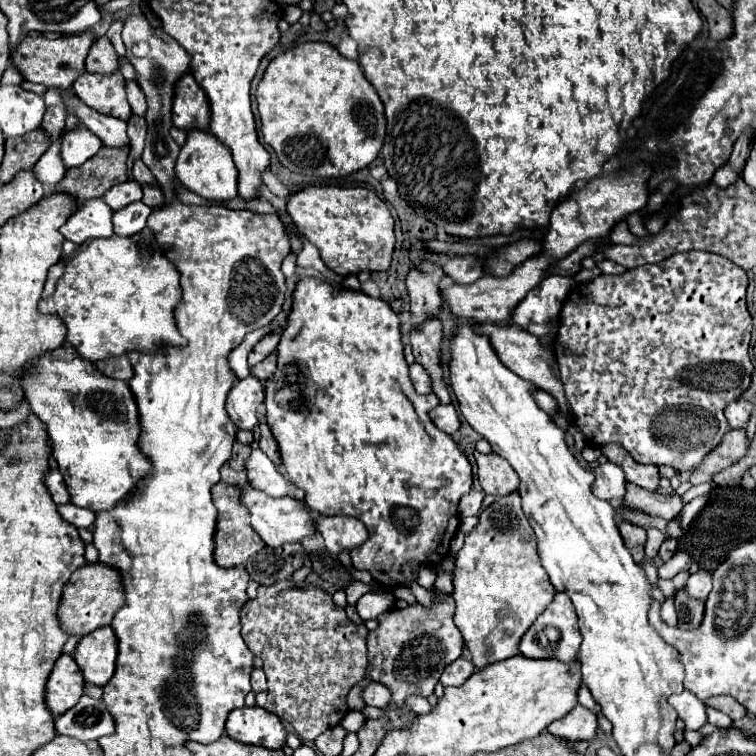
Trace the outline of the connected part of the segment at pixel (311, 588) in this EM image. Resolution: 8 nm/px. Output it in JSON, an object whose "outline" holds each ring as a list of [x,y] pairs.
{"outline":[[[287,579],[287,581],[277,581],[277,583],[269,585],[269,587],[259,587],[257,599],[247,601],[245,607],[241,609],[241,625],[243,625],[241,635],[243,635],[243,639],[245,639],[245,643],[247,643],[247,647],[251,649],[251,653],[253,653],[255,657],[261,657],[261,659],[263,659],[263,671],[265,671],[265,675],[267,675],[267,705],[265,705],[265,709],[267,709],[269,713],[277,715],[281,721],[287,721],[289,725],[293,725],[293,729],[299,733],[299,737],[301,737],[303,741],[315,741],[317,735],[321,735],[321,733],[325,733],[327,729],[339,725],[339,721],[343,719],[343,715],[349,711],[347,701],[345,701],[349,689],[351,689],[353,685],[357,685],[359,681],[363,681],[363,677],[365,677],[365,669],[367,669],[367,647],[365,647],[365,639],[367,639],[367,633],[369,633],[367,627],[365,627],[365,625],[357,625],[357,623],[353,623],[351,619],[347,619],[345,609],[337,607],[337,605],[333,603],[331,595],[325,593],[323,589],[319,589],[319,587],[315,587],[315,585],[305,585],[305,583],[303,583],[303,585],[295,585],[291,579]]]}

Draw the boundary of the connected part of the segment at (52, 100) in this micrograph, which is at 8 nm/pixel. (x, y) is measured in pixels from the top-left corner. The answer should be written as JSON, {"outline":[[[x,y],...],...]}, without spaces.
{"outline":[[[47,89],[45,105],[47,105],[47,111],[45,111],[41,129],[49,135],[49,139],[53,143],[65,129],[65,103],[57,89]]]}

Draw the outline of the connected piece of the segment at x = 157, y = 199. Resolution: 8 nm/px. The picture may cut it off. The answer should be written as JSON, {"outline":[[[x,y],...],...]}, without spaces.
{"outline":[[[143,185],[143,203],[145,203],[145,205],[149,205],[151,209],[161,207],[161,205],[165,203],[161,189],[151,187],[151,185]]]}

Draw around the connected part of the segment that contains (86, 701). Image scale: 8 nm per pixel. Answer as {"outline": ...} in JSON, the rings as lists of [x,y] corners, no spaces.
{"outline":[[[83,695],[75,707],[55,719],[55,731],[79,741],[91,741],[113,733],[113,717],[103,701]]]}

